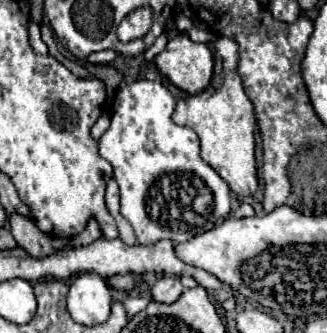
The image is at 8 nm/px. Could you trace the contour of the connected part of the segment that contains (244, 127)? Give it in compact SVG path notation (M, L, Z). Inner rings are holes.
M219 36L215 42L215 60L219 60L213 84L201 94L187 96L177 102L173 122L197 132L201 140L201 158L229 184L229 188L245 198L259 190L257 162L255 162L255 112L243 90L243 82L235 72L239 62L239 44L229 36Z

